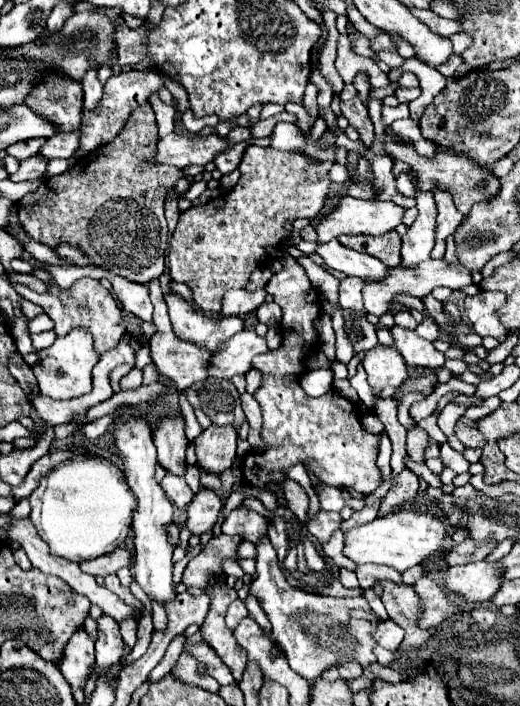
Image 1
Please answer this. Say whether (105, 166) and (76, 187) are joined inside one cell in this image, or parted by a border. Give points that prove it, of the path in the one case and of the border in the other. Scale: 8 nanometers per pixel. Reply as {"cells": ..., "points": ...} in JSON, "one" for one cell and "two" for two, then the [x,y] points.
{"cells":"one","points":[[89,174]]}

